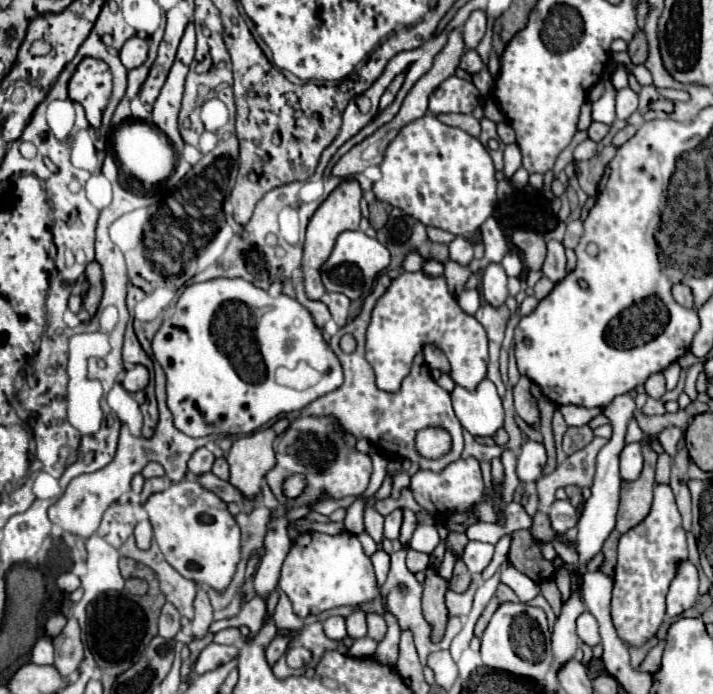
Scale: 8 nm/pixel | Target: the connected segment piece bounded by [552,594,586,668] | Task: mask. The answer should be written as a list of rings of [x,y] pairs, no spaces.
[[[576,594],[570,596],[570,600],[562,606],[562,612],[554,624],[552,630],[552,650],[556,656],[556,668],[560,668],[560,664],[564,664],[566,660],[570,660],[574,656],[574,652],[578,650],[578,634],[576,634],[576,618],[584,612],[584,604],[580,602],[580,598]]]

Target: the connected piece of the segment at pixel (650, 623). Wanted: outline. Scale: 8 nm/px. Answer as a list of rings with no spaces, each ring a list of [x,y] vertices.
[[[668,484],[654,486],[654,502],[650,514],[632,530],[628,530],[618,544],[618,564],[612,592],[612,616],[618,636],[640,646],[656,634],[662,624],[666,606],[666,592],[676,576],[676,562],[688,558],[686,532],[682,528],[682,516],[678,512],[674,492]]]

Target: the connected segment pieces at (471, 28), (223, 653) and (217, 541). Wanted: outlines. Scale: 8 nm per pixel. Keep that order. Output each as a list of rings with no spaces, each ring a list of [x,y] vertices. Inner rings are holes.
[[[474,10],[470,14],[470,18],[466,20],[466,24],[462,26],[462,34],[464,34],[466,48],[476,48],[476,44],[484,36],[484,32],[486,32],[486,12]]]
[[[208,644],[200,656],[194,662],[194,672],[196,676],[202,676],[204,672],[210,672],[222,664],[226,664],[226,660],[232,660],[238,654],[238,650],[234,646],[220,646],[220,644]]]
[[[182,480],[152,494],[144,510],[148,512],[154,540],[172,568],[196,584],[206,584],[216,590],[224,590],[230,584],[240,560],[240,528],[218,496],[194,480]]]

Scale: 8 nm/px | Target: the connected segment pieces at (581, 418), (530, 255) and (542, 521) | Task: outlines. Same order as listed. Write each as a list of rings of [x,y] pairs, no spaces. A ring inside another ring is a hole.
[[[560,406],[560,412],[562,412],[568,426],[584,426],[594,416],[598,416],[602,410],[600,408],[588,410],[588,408],[578,408],[578,406]]]
[[[516,230],[512,234],[512,242],[524,252],[528,270],[542,270],[546,258],[546,242],[542,236],[528,230]]]
[[[536,512],[536,514],[534,514],[530,532],[532,532],[532,536],[534,536],[536,540],[540,540],[540,542],[550,542],[550,540],[554,540],[554,536],[556,536],[556,532],[550,528],[550,518],[548,518],[548,514],[544,514],[544,512]]]

